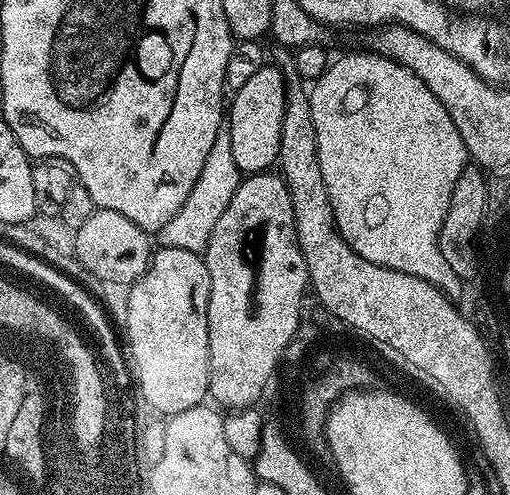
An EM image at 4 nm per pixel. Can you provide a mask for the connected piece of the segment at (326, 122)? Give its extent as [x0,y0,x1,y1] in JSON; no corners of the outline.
[308,51,470,299]

